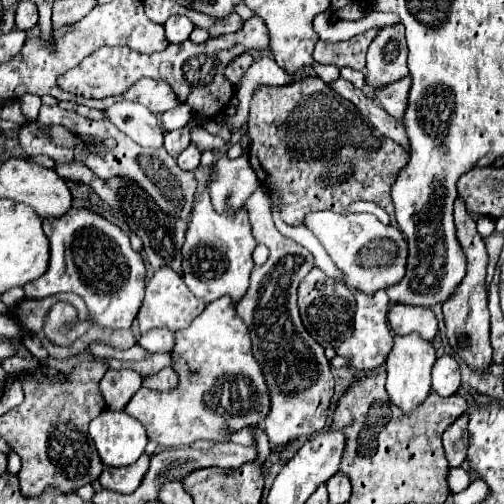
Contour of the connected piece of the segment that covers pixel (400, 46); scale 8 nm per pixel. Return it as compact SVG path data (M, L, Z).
M403 24L379 28L379 36L375 36L367 52L367 66L365 66L365 78L369 86L367 92L391 84L407 74L409 74L407 44Z

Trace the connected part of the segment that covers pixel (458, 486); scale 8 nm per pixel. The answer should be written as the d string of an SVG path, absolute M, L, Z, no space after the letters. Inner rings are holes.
M453 468L453 470L449 472L449 488L451 488L453 492L465 490L465 488L469 486L469 482L471 482L471 474L469 474L465 468Z

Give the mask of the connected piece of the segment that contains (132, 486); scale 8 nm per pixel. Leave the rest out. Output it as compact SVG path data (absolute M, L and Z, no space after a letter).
M141 454L141 458L131 466L105 468L99 476L99 482L107 490L121 492L121 494L131 494L141 484L143 474L149 470L149 460L151 460L149 454Z

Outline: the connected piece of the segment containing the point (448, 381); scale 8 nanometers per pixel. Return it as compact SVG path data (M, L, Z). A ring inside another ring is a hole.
M451 354L437 358L433 366L433 390L439 396L451 396L459 388L459 362Z

